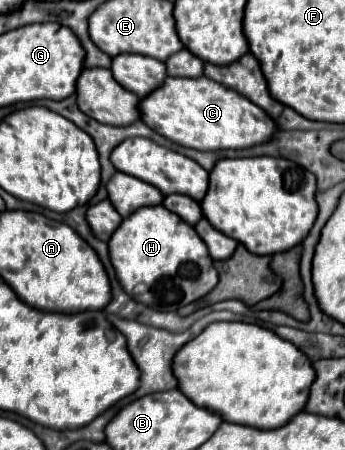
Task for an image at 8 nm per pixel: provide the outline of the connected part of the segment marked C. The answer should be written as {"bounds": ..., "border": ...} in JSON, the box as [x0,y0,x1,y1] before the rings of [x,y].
{"bounds":[139,77,275,151],"border":[[[165,77],[165,81],[139,101],[141,121],[165,139],[197,151],[245,149],[267,141],[275,131],[275,121],[239,93],[213,83],[207,77]]]}

